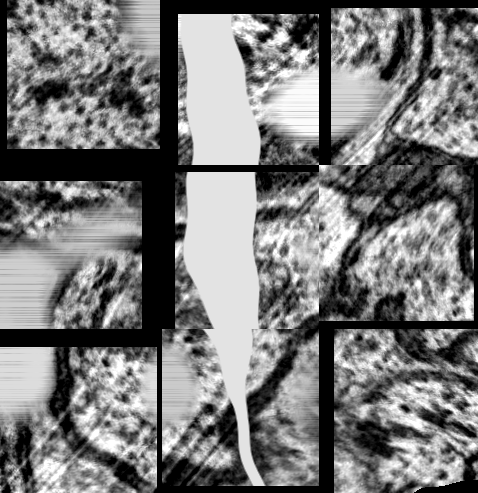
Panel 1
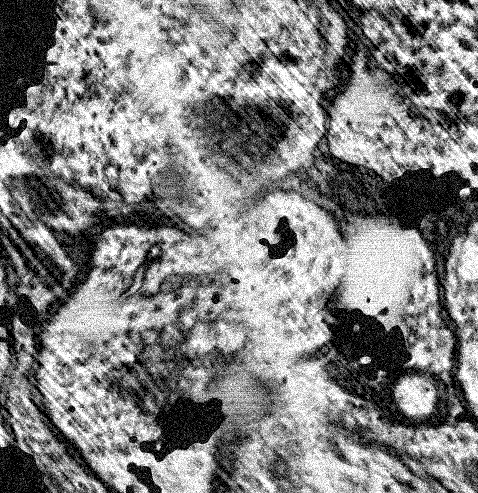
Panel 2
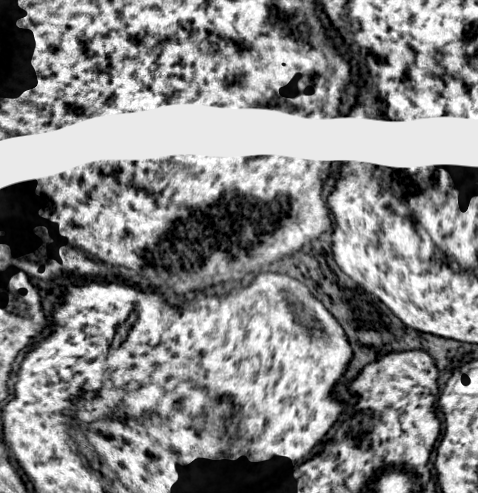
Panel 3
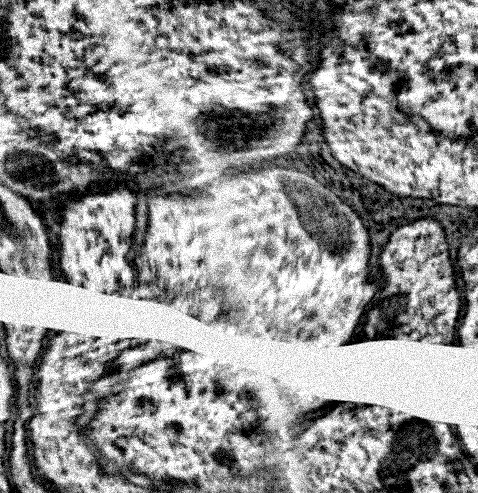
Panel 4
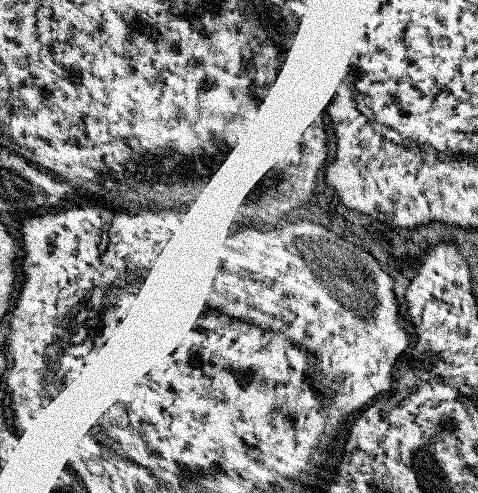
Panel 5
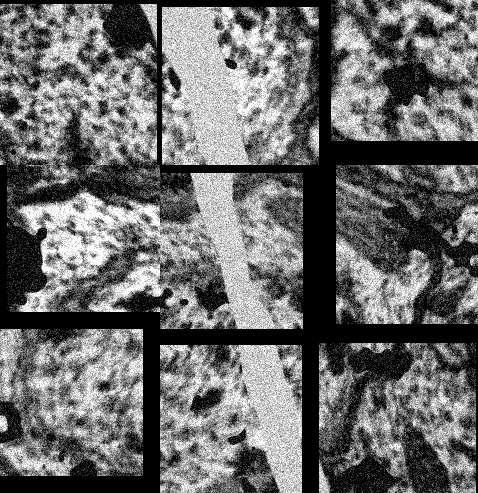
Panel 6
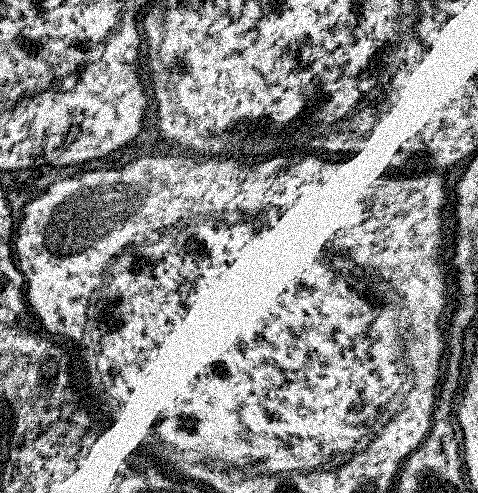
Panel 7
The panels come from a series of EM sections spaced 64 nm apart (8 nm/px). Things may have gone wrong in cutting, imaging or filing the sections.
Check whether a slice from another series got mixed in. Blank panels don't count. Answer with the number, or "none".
none

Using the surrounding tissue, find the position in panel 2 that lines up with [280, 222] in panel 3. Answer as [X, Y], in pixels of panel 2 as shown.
[280, 133]

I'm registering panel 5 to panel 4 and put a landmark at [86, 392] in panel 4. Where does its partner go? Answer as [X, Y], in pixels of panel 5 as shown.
[61, 345]

